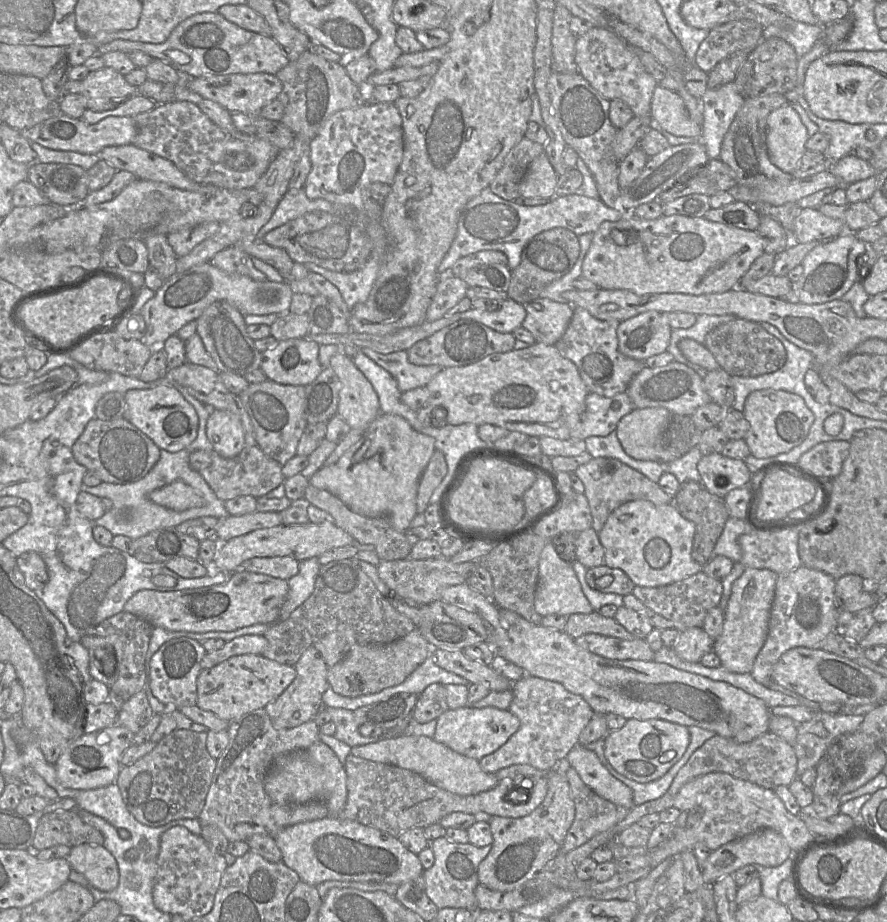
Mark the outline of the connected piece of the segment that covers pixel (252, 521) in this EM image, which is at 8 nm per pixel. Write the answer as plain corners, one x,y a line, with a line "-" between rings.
254,511
243,515
228,515
218,519
216,539
224,543
257,529
271,528
283,523
281,514
275,511

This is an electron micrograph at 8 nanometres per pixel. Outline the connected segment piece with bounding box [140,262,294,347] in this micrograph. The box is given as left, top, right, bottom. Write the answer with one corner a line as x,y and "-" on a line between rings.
210,262
193,266
183,272
176,272
164,280
162,286
142,307
140,314
146,323
142,341
150,347
164,343
171,335
190,321
197,320
204,310
216,301
226,301
243,316
247,315
285,315
289,312
293,292
287,281
258,282
241,274
228,274

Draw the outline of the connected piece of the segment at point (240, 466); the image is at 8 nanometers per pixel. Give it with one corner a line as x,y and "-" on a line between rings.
245,445
242,451
232,458
223,457
214,450
196,450
189,456
189,464
223,501
243,495
259,498
285,481
282,465
268,457
258,445

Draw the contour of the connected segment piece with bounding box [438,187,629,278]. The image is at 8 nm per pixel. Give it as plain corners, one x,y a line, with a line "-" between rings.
487,187
464,207
456,237
438,267
438,275
441,278
449,274
458,259
485,250
503,252
508,257
507,266
512,271
521,261
524,246
537,234
552,228
566,228
577,236
595,233
604,221
619,221
625,214
629,213
620,208
610,208
600,199
579,194
555,195
544,205
521,205
497,196

